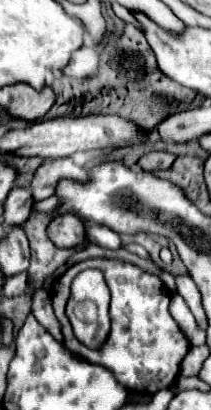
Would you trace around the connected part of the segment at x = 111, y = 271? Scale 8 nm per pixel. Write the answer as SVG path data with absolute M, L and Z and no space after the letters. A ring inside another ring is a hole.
M87 259L75 263L59 279L55 279L51 287L51 301L63 329L63 345L85 361L105 365L129 391L135 393L137 387L137 391L155 393L159 389L171 387L179 377L179 365L189 351L189 341L169 313L169 293L165 291L165 285L157 275L117 259ZM85 269L101 269L111 289L111 333L101 349L89 349L81 345L73 335L71 323L65 315L71 281Z

